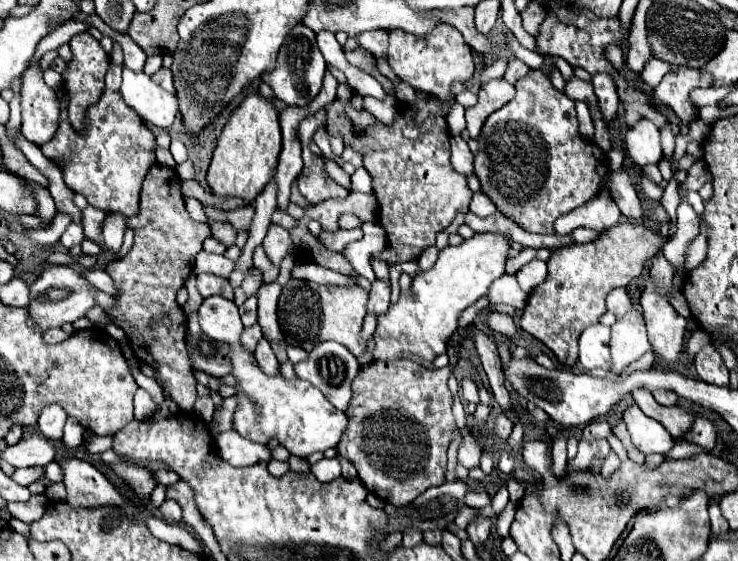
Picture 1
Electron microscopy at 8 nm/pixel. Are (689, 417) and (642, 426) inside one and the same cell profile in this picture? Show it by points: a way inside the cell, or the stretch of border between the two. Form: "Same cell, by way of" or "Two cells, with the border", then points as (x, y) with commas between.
Two cells, with the border (635, 404), (649, 418), (653, 418), (653, 420), (657, 420), (659, 424), (662, 424), (664, 429), (673, 437), (673, 440), (676, 441)

